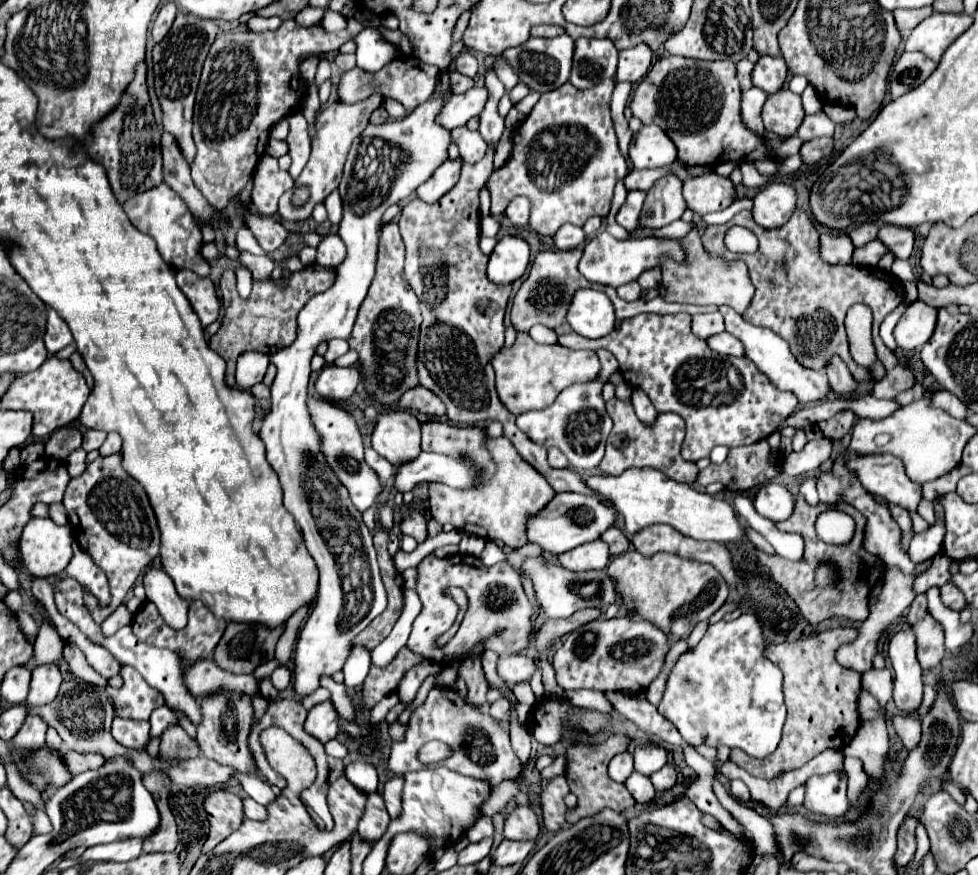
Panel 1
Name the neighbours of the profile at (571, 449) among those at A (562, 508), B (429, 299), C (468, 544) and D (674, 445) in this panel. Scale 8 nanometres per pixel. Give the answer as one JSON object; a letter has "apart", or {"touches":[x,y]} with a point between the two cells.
{"A":"apart","B":{"touches":[528,434]},"C":"apart","D":{"touches":[608,434]}}

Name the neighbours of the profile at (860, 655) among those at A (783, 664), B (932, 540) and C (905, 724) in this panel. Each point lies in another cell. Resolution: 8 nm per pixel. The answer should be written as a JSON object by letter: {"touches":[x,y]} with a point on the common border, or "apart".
{"A":{"touches":[840,648]},"B":{"touches":[924,560]},"C":"apart"}

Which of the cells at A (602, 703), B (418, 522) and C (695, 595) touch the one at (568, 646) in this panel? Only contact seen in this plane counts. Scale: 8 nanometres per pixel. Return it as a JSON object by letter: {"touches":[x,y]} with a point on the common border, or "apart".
{"A":{"touches":[586,688]},"B":"apart","C":{"touches":[656,627]}}

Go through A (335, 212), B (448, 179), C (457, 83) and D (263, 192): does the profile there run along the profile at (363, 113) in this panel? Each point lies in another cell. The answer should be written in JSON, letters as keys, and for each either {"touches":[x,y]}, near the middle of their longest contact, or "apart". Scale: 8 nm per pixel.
{"A":{"touches":[329,193]},"B":"apart","C":"apart","D":{"touches":[282,194]}}

